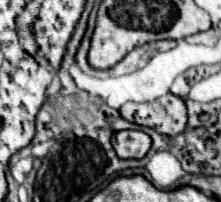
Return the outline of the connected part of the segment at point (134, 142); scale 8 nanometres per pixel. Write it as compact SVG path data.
M140 129L114 133L112 147L120 159L142 159L152 147L152 139Z

